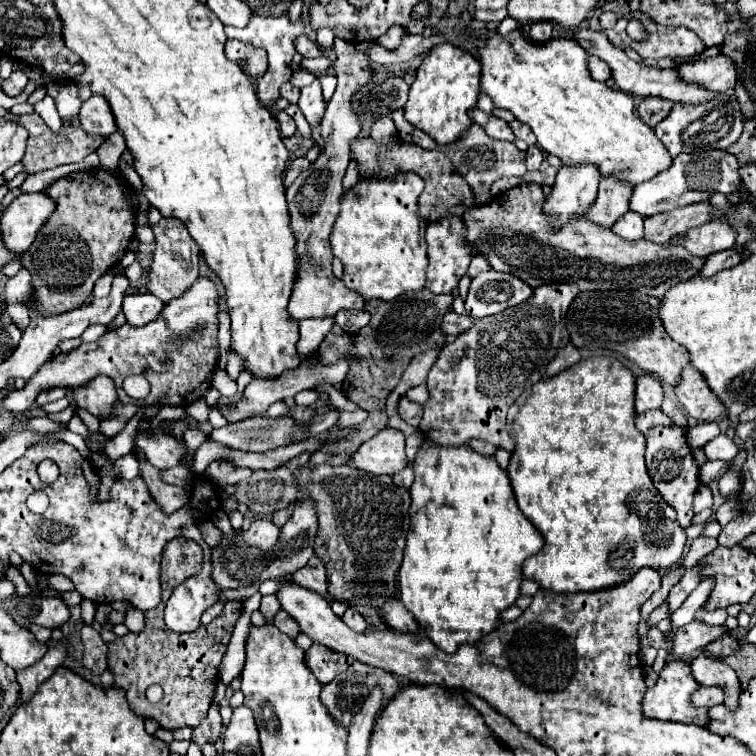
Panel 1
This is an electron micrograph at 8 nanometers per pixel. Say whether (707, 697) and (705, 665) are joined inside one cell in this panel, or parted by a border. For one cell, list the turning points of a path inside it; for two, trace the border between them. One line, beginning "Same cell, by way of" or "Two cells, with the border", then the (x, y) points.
Two cells, with the border (700, 685), (706, 687), (714, 685), (722, 687), (724, 691), (723, 703)

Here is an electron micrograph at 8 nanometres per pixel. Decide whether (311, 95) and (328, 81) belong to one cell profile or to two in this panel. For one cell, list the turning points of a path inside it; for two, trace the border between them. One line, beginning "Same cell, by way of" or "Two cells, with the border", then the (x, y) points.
Two cells, with the border (317, 78), (320, 80), (322, 86), (323, 100), (325, 100), (325, 102), (327, 103)

